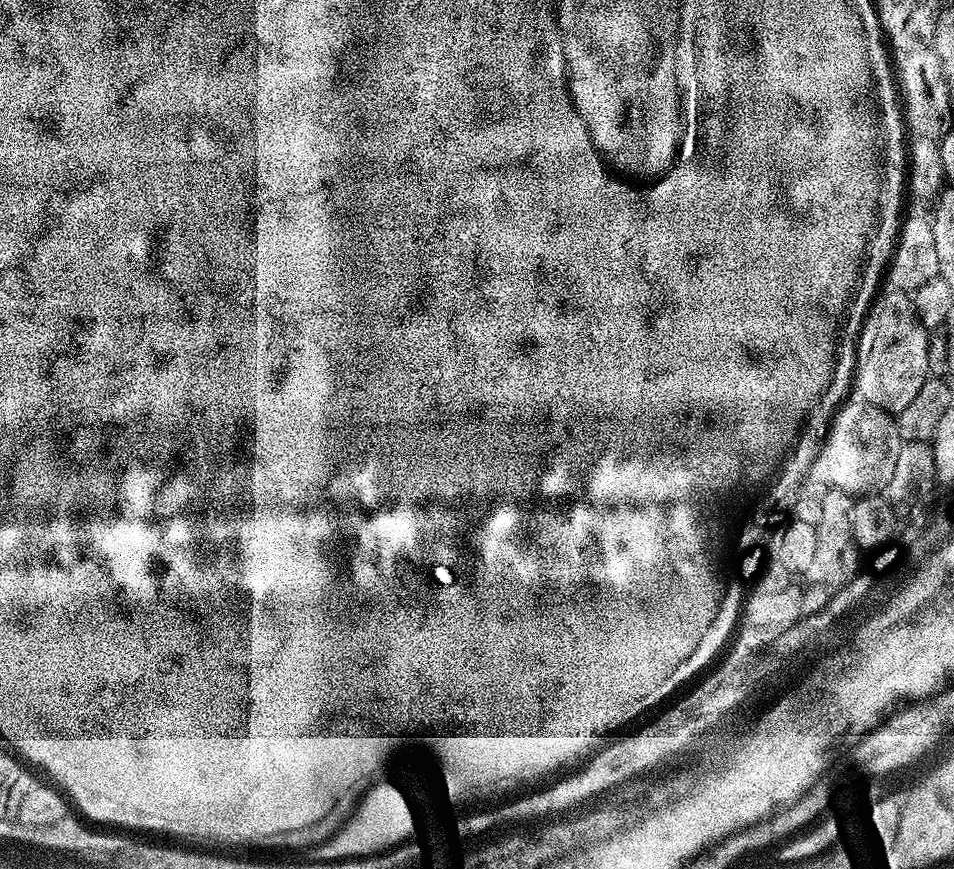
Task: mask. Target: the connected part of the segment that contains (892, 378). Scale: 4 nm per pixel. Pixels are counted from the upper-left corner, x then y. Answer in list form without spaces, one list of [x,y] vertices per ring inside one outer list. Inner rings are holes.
[[[887,290],[872,304],[868,312],[868,321],[864,324],[864,336],[872,340],[868,344],[868,352],[860,356],[860,365],[856,368],[856,384],[860,387],[861,401],[880,408],[889,414],[899,414],[910,406],[911,400],[917,396],[918,390],[930,378],[928,370],[928,337],[929,329],[922,326],[919,316],[916,314],[916,306],[913,297],[906,292]]]

